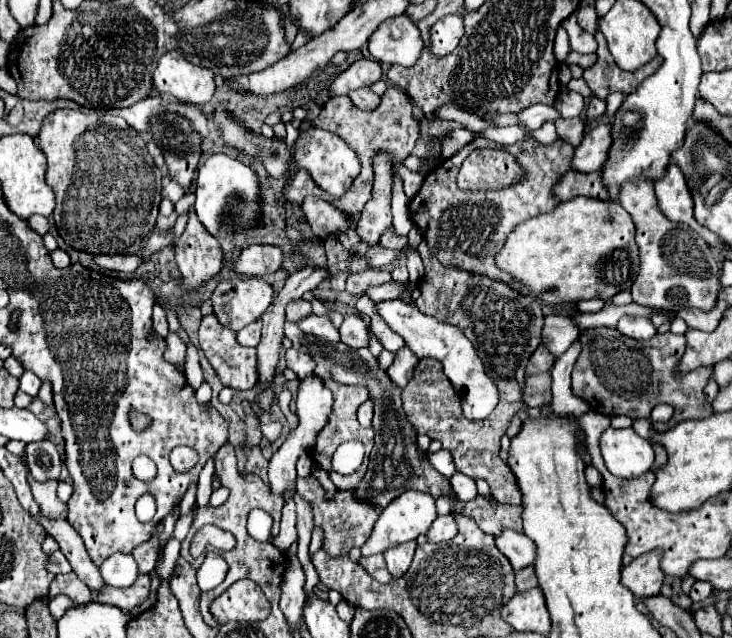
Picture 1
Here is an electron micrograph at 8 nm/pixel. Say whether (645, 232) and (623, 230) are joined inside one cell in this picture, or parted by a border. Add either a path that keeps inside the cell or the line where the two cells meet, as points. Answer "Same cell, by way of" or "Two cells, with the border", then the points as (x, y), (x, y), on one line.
Two cells, with the border (617, 200), (632, 217), (633, 224), (635, 225), (635, 240), (639, 247), (640, 272), (631, 290)

